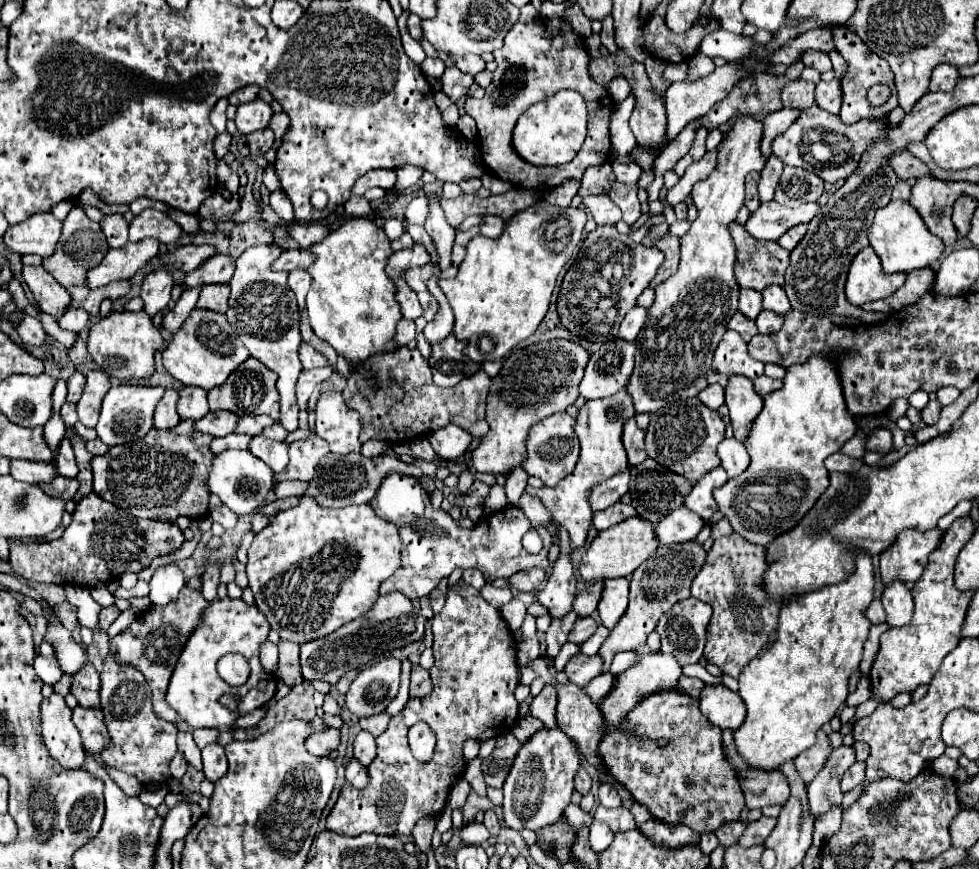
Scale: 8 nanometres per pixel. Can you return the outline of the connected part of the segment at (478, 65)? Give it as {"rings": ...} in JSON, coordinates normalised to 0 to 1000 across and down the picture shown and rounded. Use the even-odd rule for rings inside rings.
{"rings":[[[476,62],[474,67],[462,67],[462,69],[466,71],[466,78],[470,78],[472,83],[478,83],[482,87],[492,83],[494,76],[496,76],[496,71],[490,64],[486,64],[486,62]]]}

